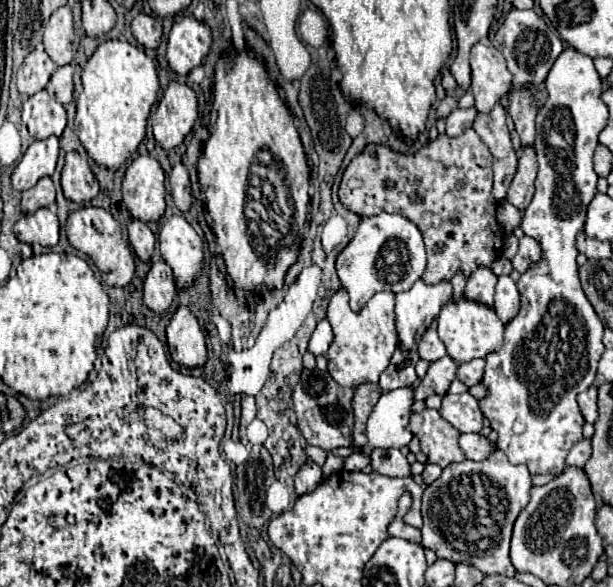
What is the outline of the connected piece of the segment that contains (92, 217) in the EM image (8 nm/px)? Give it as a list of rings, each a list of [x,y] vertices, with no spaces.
[[[83,206],[69,214],[65,230],[71,246],[93,260],[107,286],[127,286],[131,282],[135,274],[135,258],[131,254],[129,240],[121,232],[119,222],[107,210],[95,206]]]

